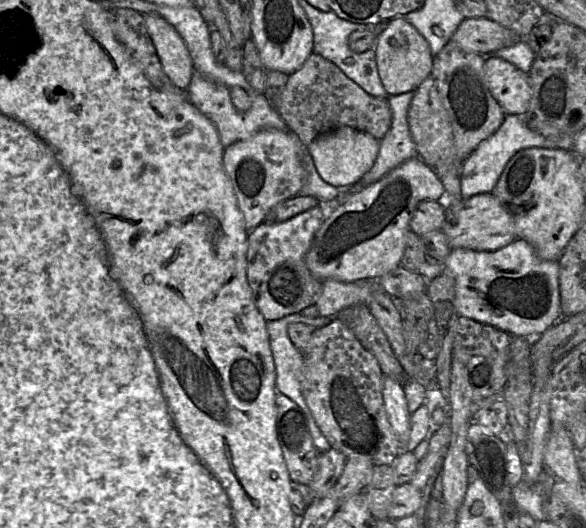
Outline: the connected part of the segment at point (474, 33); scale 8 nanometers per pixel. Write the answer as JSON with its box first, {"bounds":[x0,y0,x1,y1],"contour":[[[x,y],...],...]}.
{"bounds":[451,17,522,55],"contour":[[[488,17],[464,19],[451,38],[463,51],[481,55],[493,54],[522,40],[515,31]]]}

